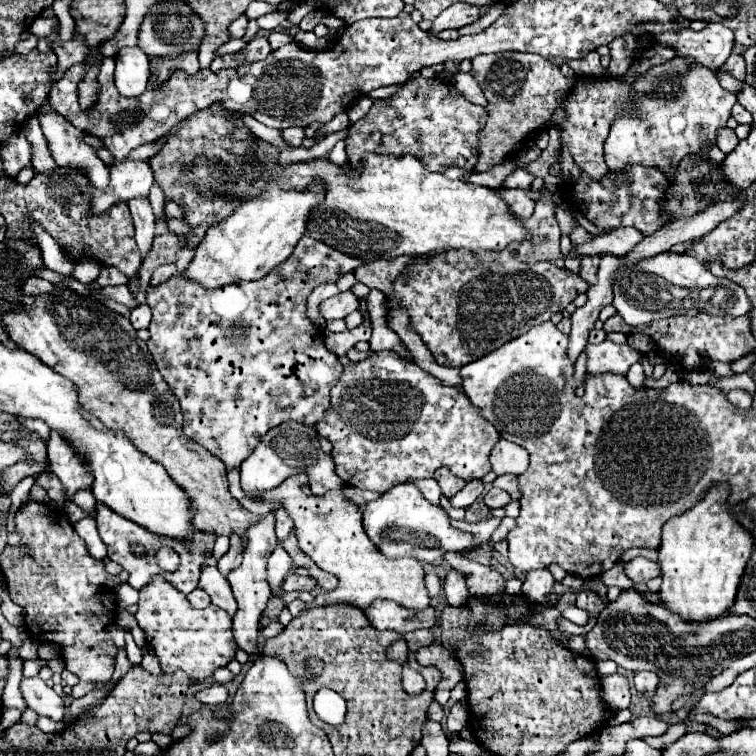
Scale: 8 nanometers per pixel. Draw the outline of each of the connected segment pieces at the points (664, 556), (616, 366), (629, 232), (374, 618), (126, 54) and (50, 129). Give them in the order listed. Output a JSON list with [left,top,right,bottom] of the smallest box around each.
[[660,484,754,620],[586,340,640,374],[570,228,644,256],[364,600,438,634],[116,48,150,98],[38,110,108,188]]

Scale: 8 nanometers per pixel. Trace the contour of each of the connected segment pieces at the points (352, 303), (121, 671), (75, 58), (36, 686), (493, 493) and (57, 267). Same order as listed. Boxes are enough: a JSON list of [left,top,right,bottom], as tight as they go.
[[320,290,360,320],[112,650,132,682],[48,24,88,84],[20,678,64,720],[484,488,510,508],[32,224,74,274]]

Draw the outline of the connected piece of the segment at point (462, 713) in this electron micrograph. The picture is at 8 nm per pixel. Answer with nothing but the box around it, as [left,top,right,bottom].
[446,702,468,734]

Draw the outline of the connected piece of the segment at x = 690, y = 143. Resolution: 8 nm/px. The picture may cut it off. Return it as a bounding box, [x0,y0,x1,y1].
[604,56,736,178]

